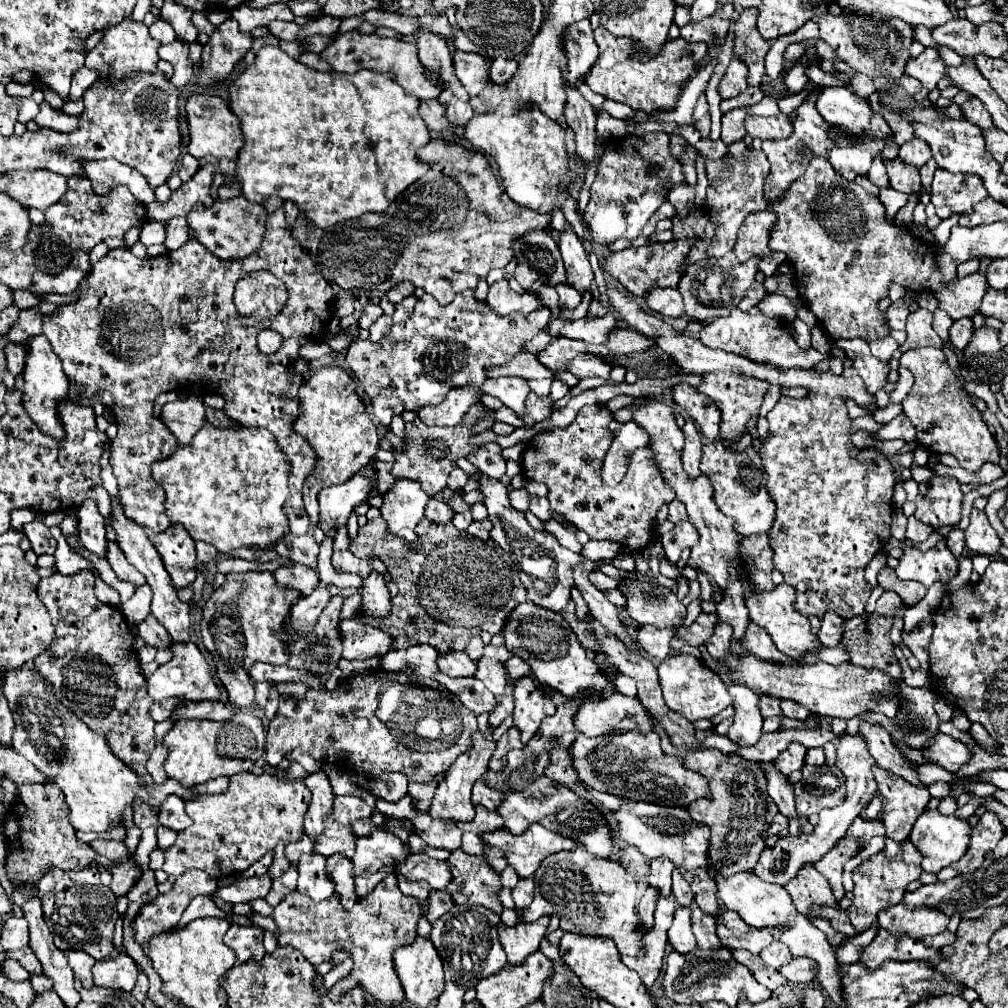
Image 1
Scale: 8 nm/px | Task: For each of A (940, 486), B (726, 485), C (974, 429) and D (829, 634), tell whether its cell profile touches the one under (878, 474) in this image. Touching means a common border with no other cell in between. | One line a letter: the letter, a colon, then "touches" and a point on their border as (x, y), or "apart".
A: apart
B: touches (766, 487)
C: apart
D: touches (834, 612)

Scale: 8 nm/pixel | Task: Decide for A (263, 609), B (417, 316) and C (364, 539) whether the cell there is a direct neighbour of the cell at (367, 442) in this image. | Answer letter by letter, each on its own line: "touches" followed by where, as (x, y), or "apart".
A: apart
B: touches (371, 413)
C: apart

